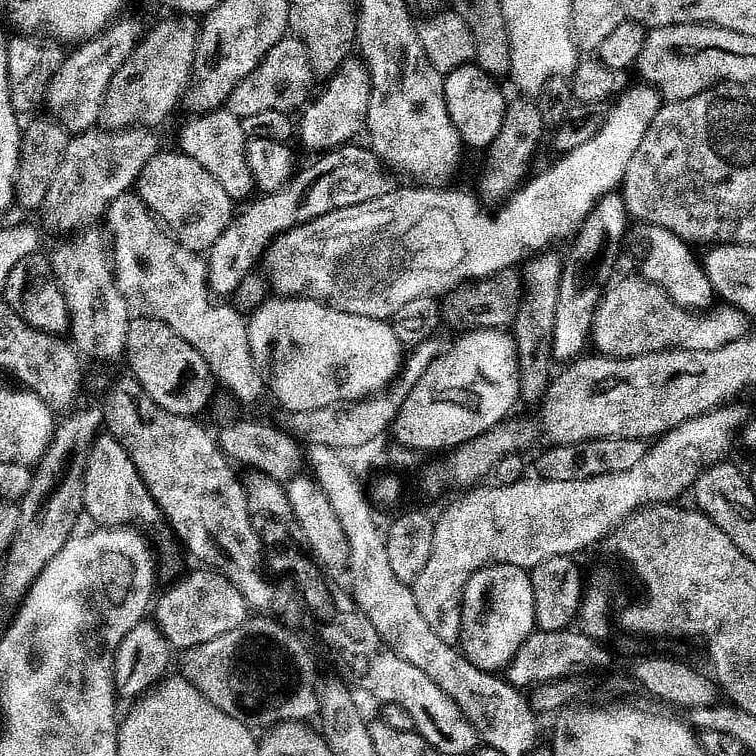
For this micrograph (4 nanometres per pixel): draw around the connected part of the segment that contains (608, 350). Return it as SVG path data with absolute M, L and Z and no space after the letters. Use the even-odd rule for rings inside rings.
M643 278L628 280L621 288L614 287L609 287L603 293L603 299L596 312L594 329L595 351L609 358L627 353L627 348L635 342L640 328L644 328L648 336L656 332L656 340L660 343L657 345L671 346L673 349L685 348L687 352L713 352L716 348L725 348L730 342L742 340L749 335L749 317L735 307L717 307L709 320L699 320L699 315L677 307L660 290L652 290L647 296L644 291L649 291L650 285Z

